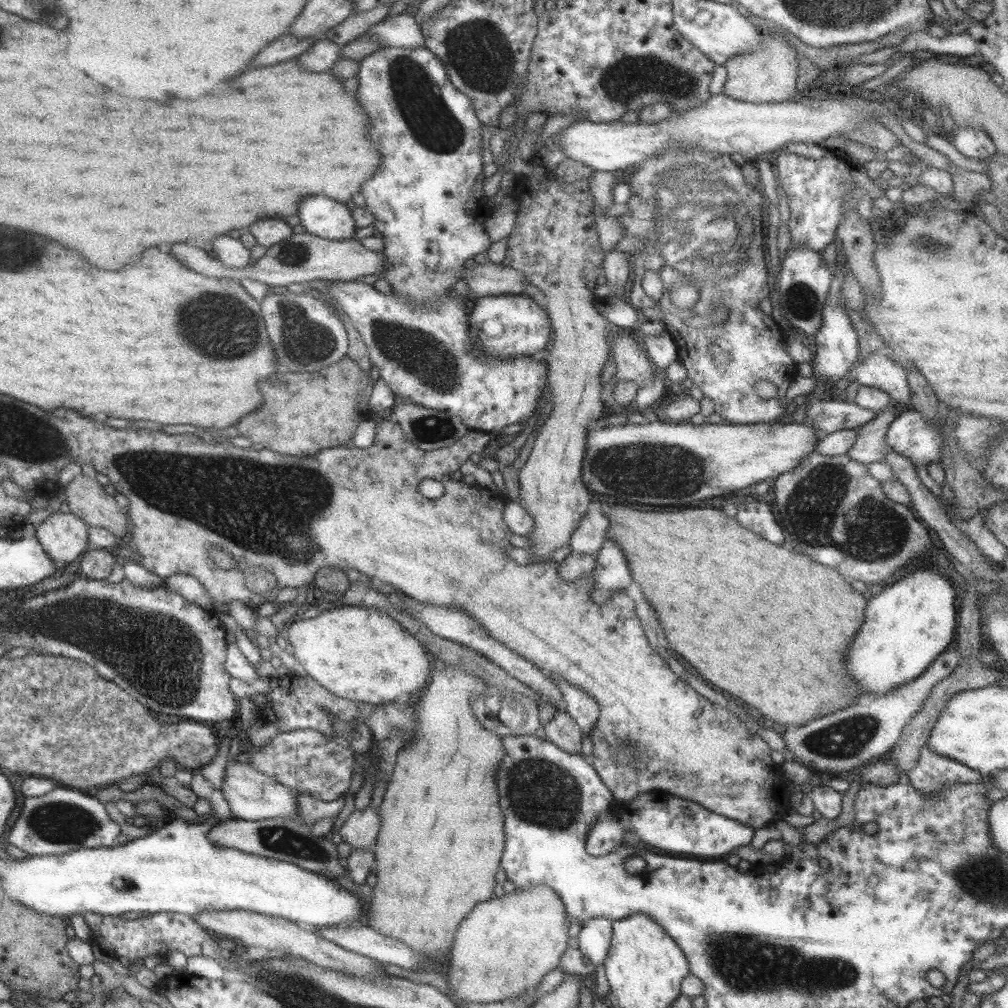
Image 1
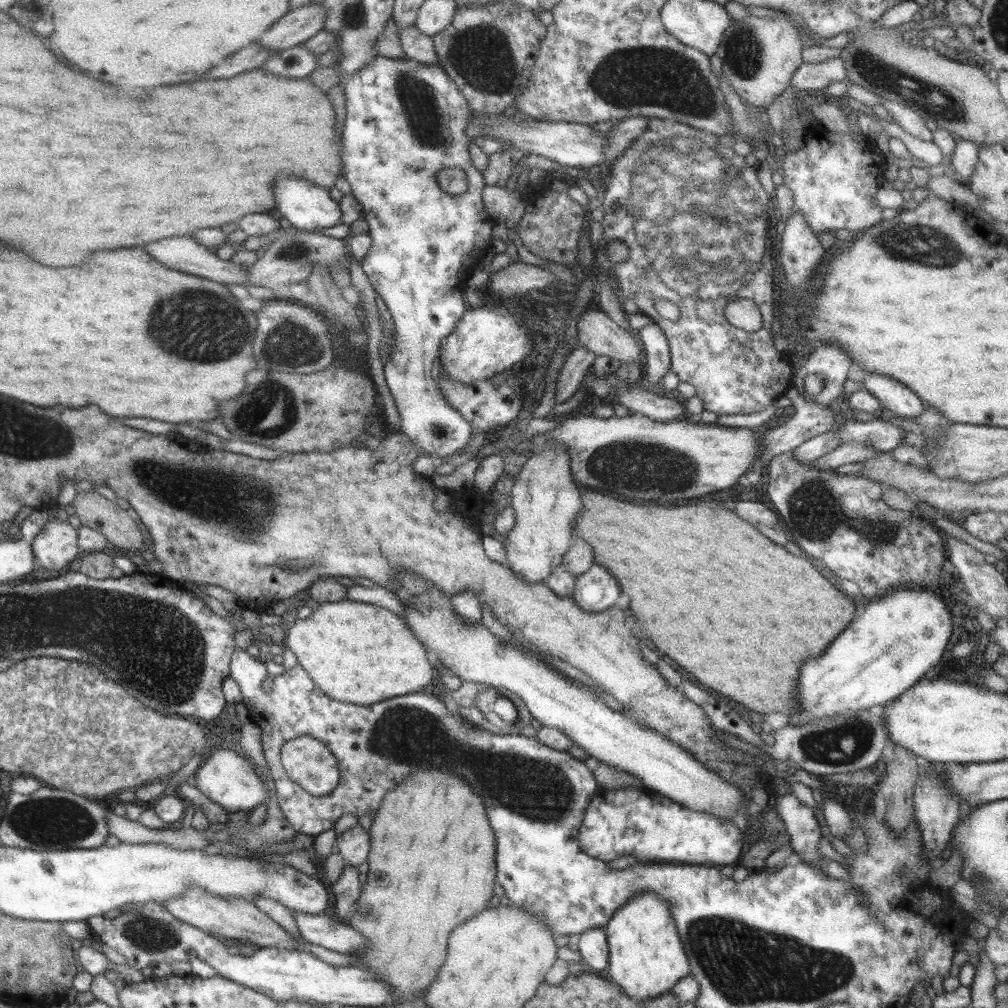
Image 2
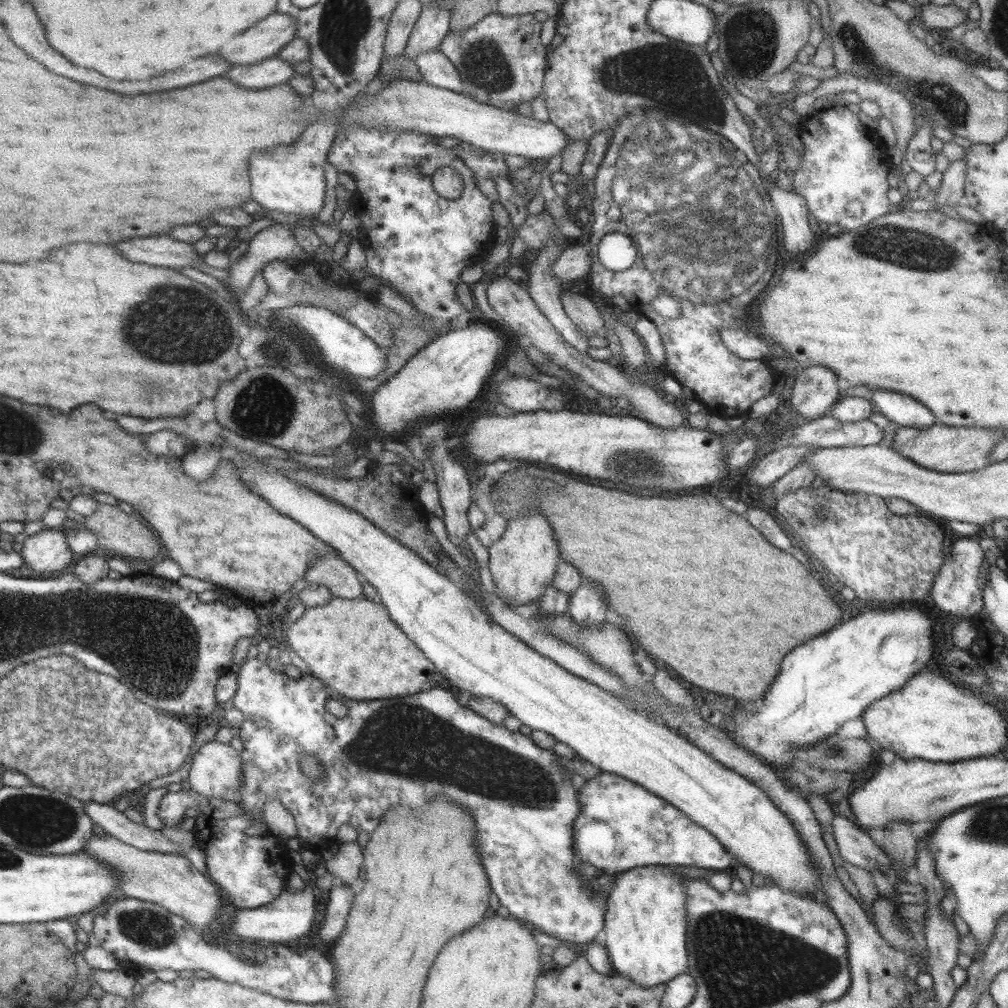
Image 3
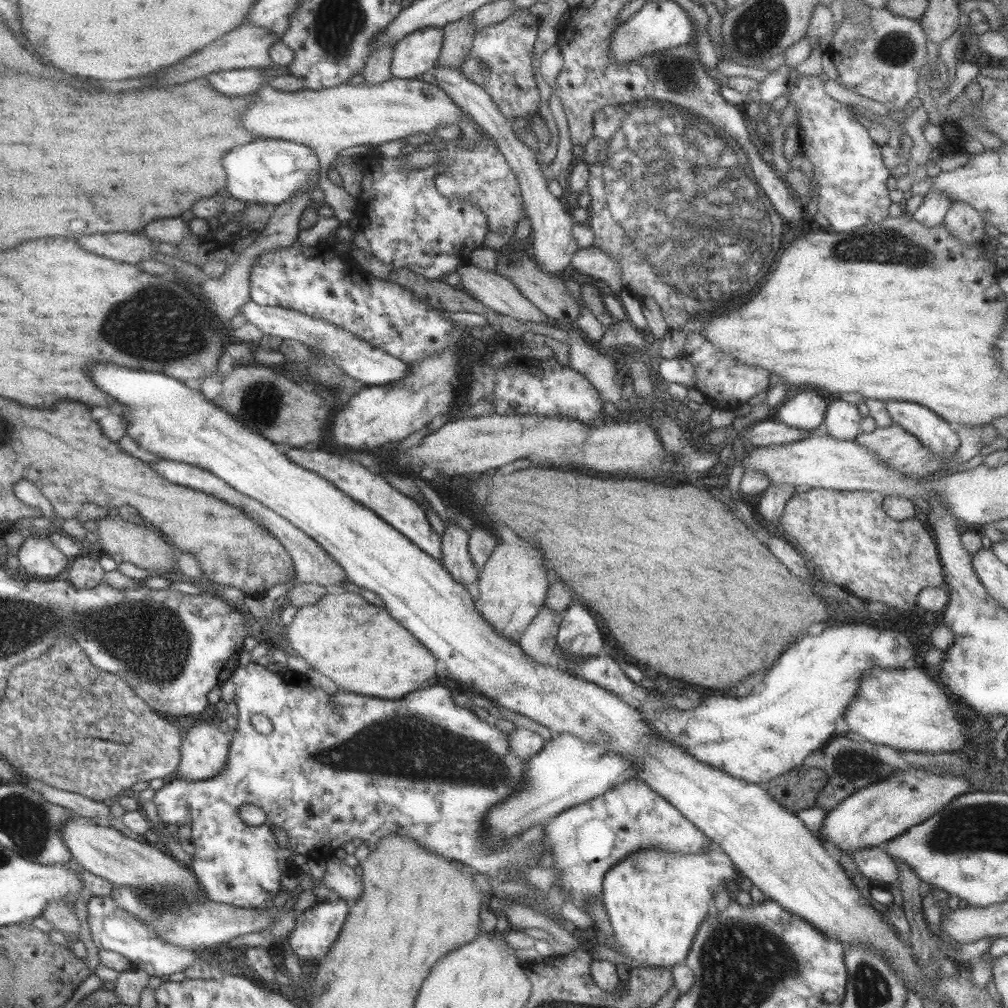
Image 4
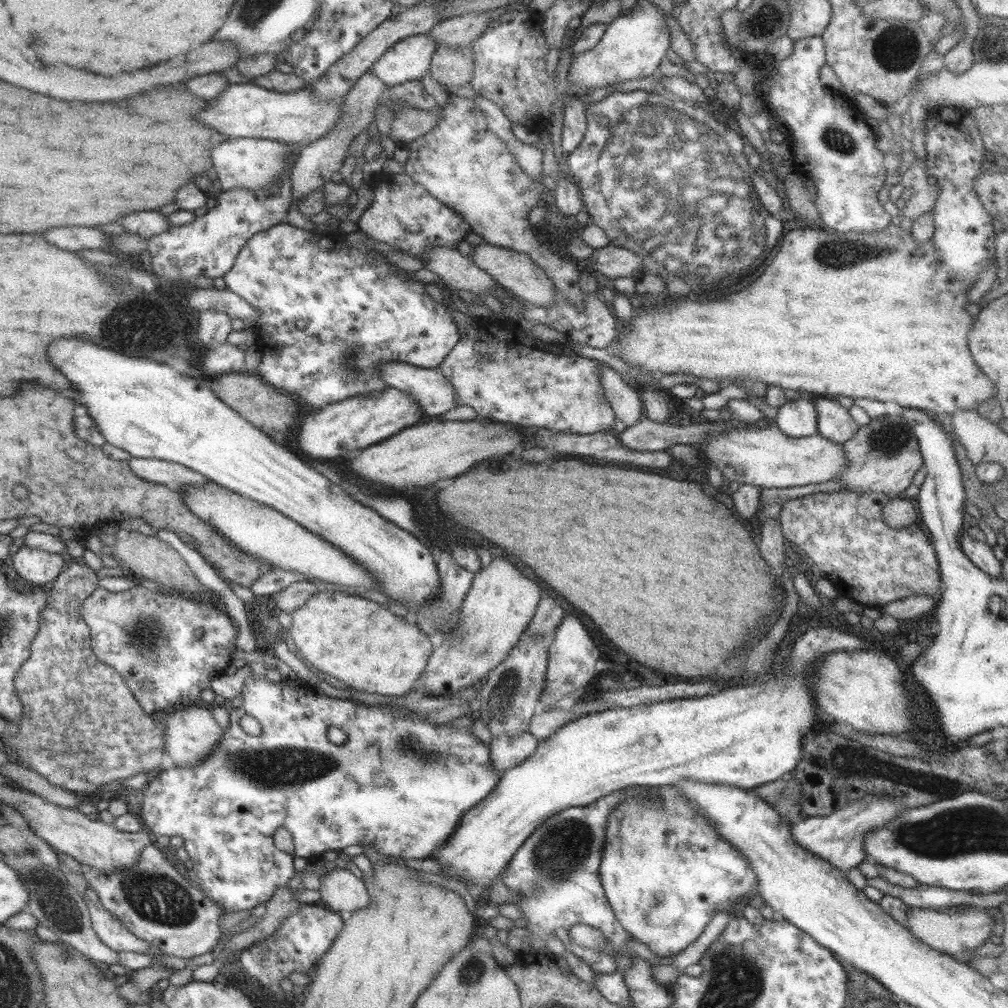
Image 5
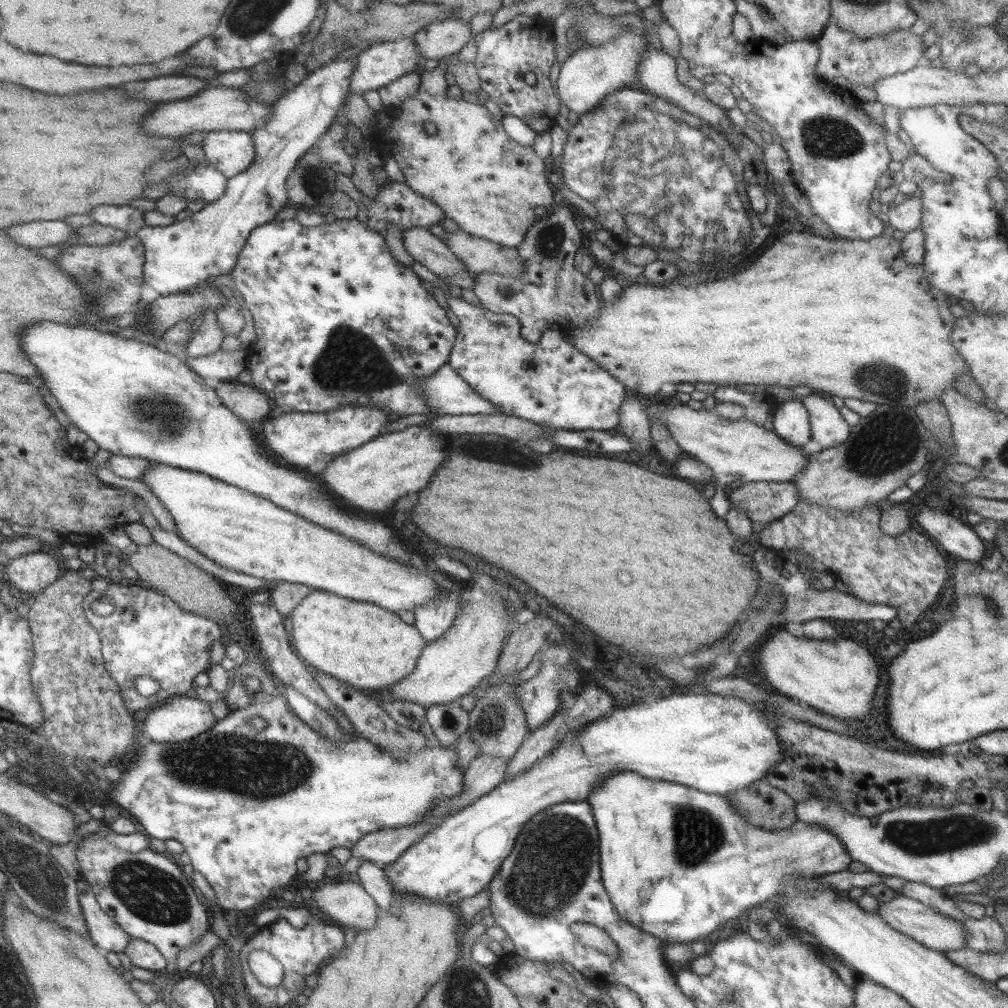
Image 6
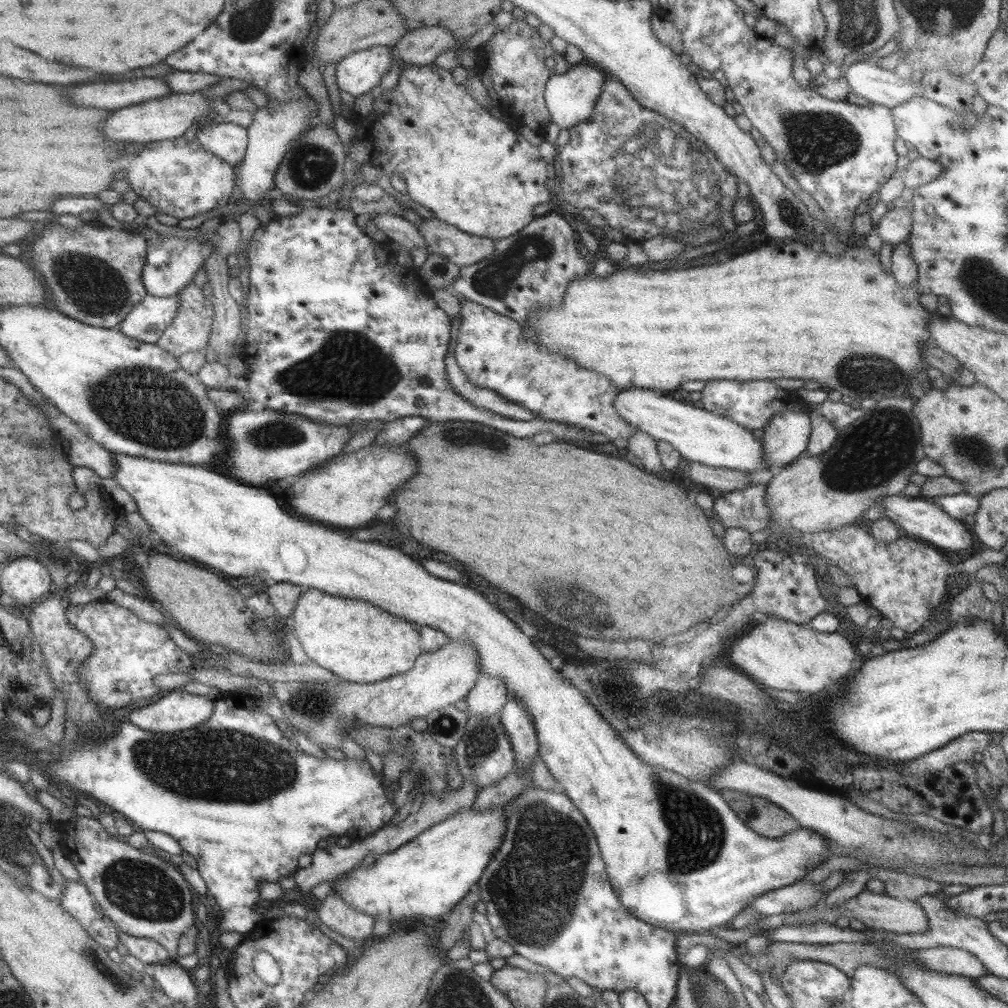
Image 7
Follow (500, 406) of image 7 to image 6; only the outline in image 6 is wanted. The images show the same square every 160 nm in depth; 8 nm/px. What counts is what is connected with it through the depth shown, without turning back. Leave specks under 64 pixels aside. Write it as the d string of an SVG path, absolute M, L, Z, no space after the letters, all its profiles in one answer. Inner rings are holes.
M443 364L421 385L421 396L435 415L457 414L496 414L500 413L495 405L481 398L471 386L467 386L449 364Z

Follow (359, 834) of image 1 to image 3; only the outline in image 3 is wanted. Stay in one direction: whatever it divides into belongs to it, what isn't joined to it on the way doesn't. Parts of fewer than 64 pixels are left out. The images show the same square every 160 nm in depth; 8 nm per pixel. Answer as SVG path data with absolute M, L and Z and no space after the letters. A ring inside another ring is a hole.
M357 842L341 843L338 852L325 863L327 873L333 876L335 883L351 885L358 879L359 868L363 865L363 851Z

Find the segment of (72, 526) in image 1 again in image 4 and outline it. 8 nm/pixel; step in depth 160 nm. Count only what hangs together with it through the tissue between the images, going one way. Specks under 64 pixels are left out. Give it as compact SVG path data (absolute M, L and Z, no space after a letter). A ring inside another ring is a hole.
M34 532L23 539L20 547L13 551L17 554L20 572L35 578L56 578L63 568L67 568L67 556L59 552L44 533Z

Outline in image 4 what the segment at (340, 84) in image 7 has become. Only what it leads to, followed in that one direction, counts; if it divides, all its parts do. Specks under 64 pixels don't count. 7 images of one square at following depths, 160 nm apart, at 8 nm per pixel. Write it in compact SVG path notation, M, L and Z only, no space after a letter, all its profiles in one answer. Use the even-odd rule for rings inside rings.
M424 26L400 38L394 45L390 62L393 78L417 79L423 72L431 72L438 59L442 45L443 29L438 26Z

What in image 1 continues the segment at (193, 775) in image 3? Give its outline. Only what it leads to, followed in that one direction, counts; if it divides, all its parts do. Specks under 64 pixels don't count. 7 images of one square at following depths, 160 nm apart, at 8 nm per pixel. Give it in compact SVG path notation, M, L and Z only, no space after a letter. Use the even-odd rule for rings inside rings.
M239 757L226 763L220 791L234 818L247 821L277 817L289 817L293 820L298 818L293 790L279 784L274 778L260 773L243 758Z

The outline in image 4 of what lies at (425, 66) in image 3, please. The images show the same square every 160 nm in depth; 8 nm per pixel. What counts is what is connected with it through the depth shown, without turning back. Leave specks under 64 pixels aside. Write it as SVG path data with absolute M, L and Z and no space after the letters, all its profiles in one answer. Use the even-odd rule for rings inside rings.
M435 64L431 74L443 92L463 112L470 115L475 127L490 137L496 144L498 152L505 157L511 172L516 176L524 204L524 214L530 220L533 235L532 257L541 270L556 277L561 275L562 270L569 266L572 257L578 251L577 241L571 234L575 221L570 213L570 206L562 206L560 200L549 192L546 178L542 173L543 165L539 164L535 154L517 138L510 127L510 121L499 112L489 94L465 78L457 68L447 68Z

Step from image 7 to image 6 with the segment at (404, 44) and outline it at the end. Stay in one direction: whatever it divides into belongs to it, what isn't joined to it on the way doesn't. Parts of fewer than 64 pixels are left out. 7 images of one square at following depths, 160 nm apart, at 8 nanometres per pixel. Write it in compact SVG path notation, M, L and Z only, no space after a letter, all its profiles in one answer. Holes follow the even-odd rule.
M452 18L423 25L411 37L415 52L431 60L459 52L471 38L469 23Z

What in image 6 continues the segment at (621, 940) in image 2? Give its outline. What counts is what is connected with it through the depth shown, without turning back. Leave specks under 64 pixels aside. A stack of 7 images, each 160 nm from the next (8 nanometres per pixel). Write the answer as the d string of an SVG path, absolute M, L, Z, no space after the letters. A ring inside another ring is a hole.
M620 770L606 776L602 783L593 787L590 795L587 795L586 801L590 806L598 830L601 882L607 896L609 896L611 905L615 908L615 912L631 927L640 928L643 932L652 934L653 937L662 938L668 943L690 943L700 939L707 940L707 936L715 934L717 928L725 921L741 919L745 912L752 907L771 905L772 899L780 891L779 885L783 887L783 883L789 883L791 879L797 879L799 875L809 877L809 875L825 875L847 871L848 865L851 863L849 855L845 853L841 845L841 840L835 838L830 830L825 830L822 826L796 820L791 826L783 829L768 830L754 827L745 822L743 817L739 817L739 814L734 813L724 795L707 794L677 783L643 778L640 774L631 771Z

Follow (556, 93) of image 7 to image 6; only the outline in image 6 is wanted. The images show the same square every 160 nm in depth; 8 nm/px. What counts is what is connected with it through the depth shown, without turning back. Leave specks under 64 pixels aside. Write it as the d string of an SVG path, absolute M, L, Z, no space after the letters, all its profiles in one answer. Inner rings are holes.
M631 30L599 46L575 46L567 60L561 63L557 74L555 92L557 92L560 103L571 112L581 115L602 98L613 94L614 90L634 86L636 80L634 70L644 55L644 48L647 44L649 43L644 40L642 34L639 35Z

